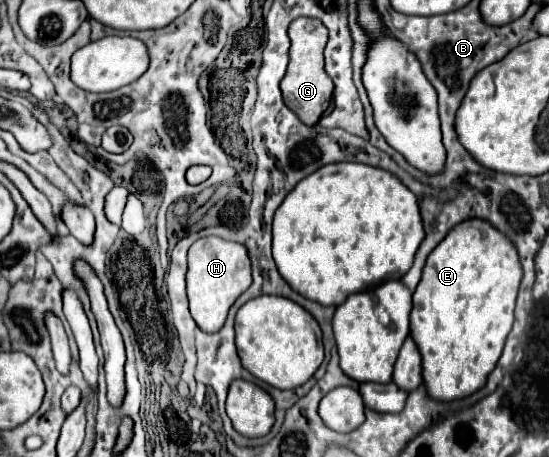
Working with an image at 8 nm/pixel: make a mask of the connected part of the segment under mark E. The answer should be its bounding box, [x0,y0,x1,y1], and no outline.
[411,219,521,401]

